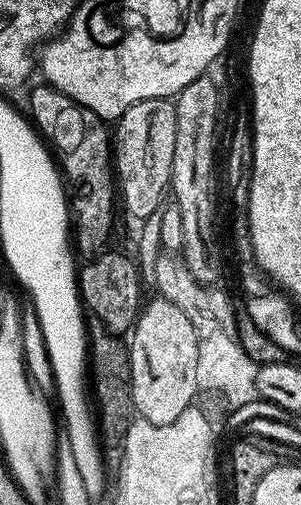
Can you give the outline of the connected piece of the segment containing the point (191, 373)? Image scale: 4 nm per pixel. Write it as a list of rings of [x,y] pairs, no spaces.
[[[154,297],[143,306],[136,321],[132,339],[128,341],[130,403],[143,422],[161,427],[176,421],[199,394],[198,333],[191,317],[183,314],[173,301],[161,297]]]

